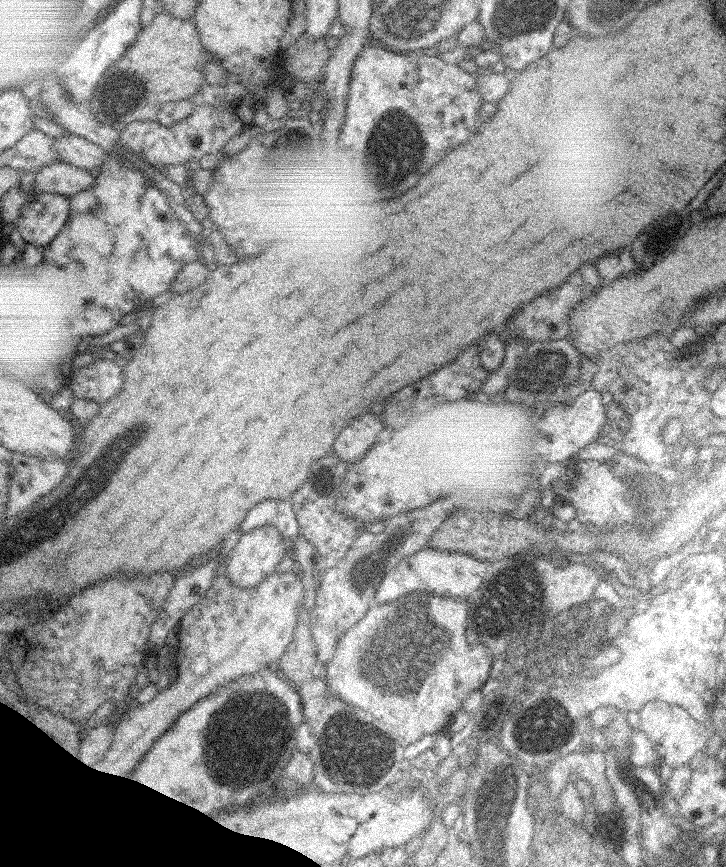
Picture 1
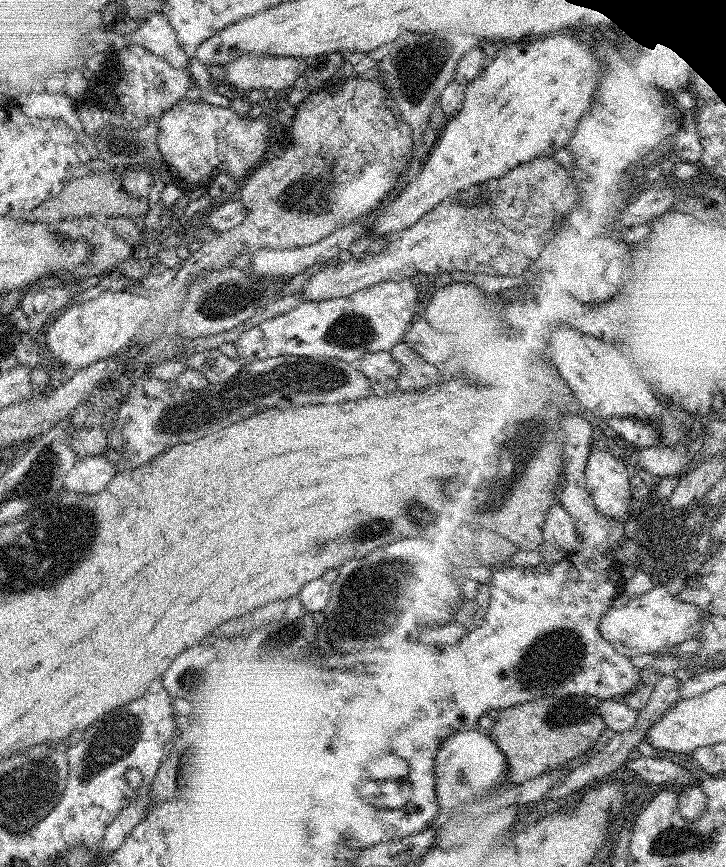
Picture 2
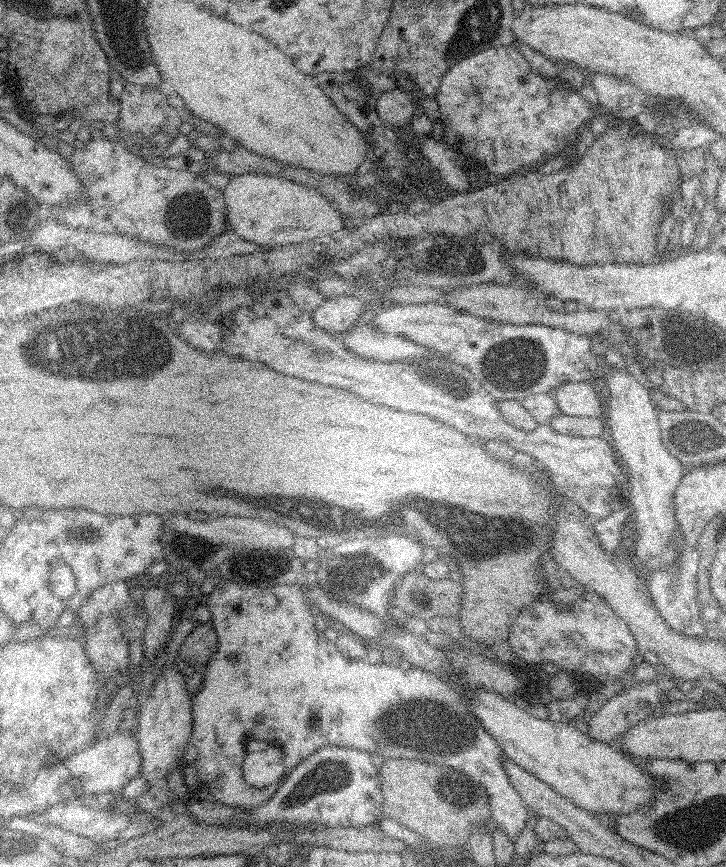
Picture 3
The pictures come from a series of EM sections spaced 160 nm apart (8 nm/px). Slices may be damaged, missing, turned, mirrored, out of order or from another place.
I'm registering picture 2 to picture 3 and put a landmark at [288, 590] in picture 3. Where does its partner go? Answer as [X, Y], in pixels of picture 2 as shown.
[318, 645]

